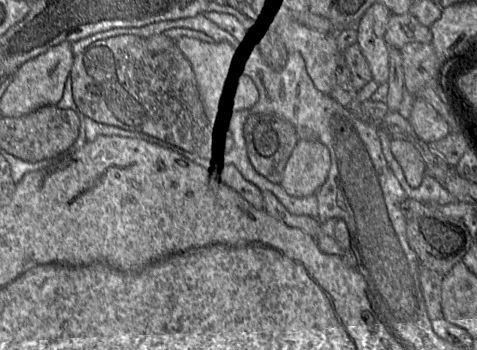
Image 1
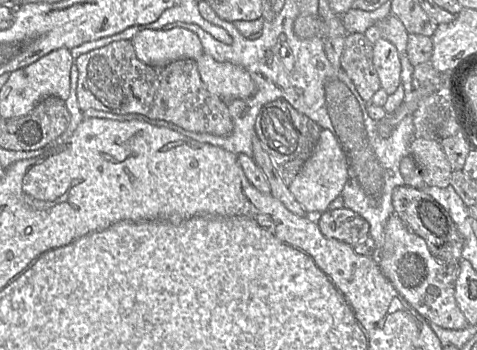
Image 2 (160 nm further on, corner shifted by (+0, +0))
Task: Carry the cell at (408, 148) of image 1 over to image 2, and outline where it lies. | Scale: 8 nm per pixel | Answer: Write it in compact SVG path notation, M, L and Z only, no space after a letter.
M416 137L410 144L410 155L417 163L427 186L447 187L450 185L453 169L439 140Z

